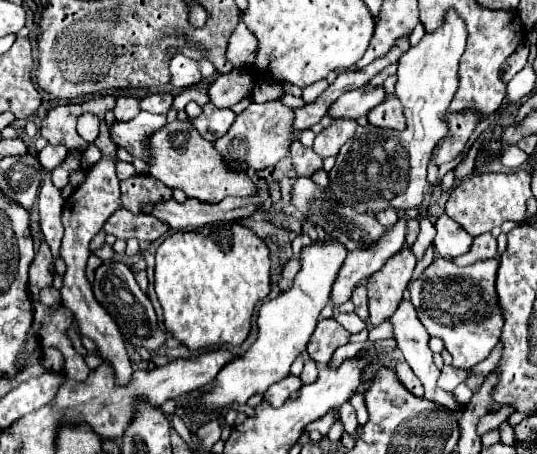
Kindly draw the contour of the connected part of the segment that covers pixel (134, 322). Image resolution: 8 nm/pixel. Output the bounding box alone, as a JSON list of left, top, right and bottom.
[93,260,167,350]

